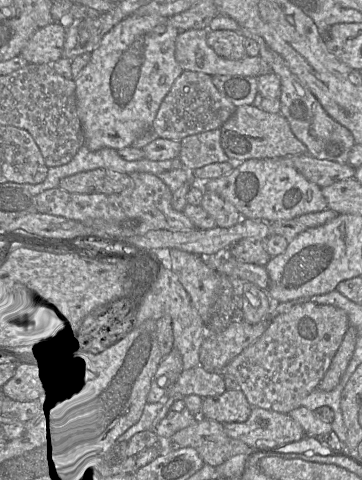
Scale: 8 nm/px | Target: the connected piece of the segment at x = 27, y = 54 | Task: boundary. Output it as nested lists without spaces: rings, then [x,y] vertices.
[[[53,22],[38,29],[28,40],[19,56],[29,64],[52,64],[62,57],[66,29]]]

